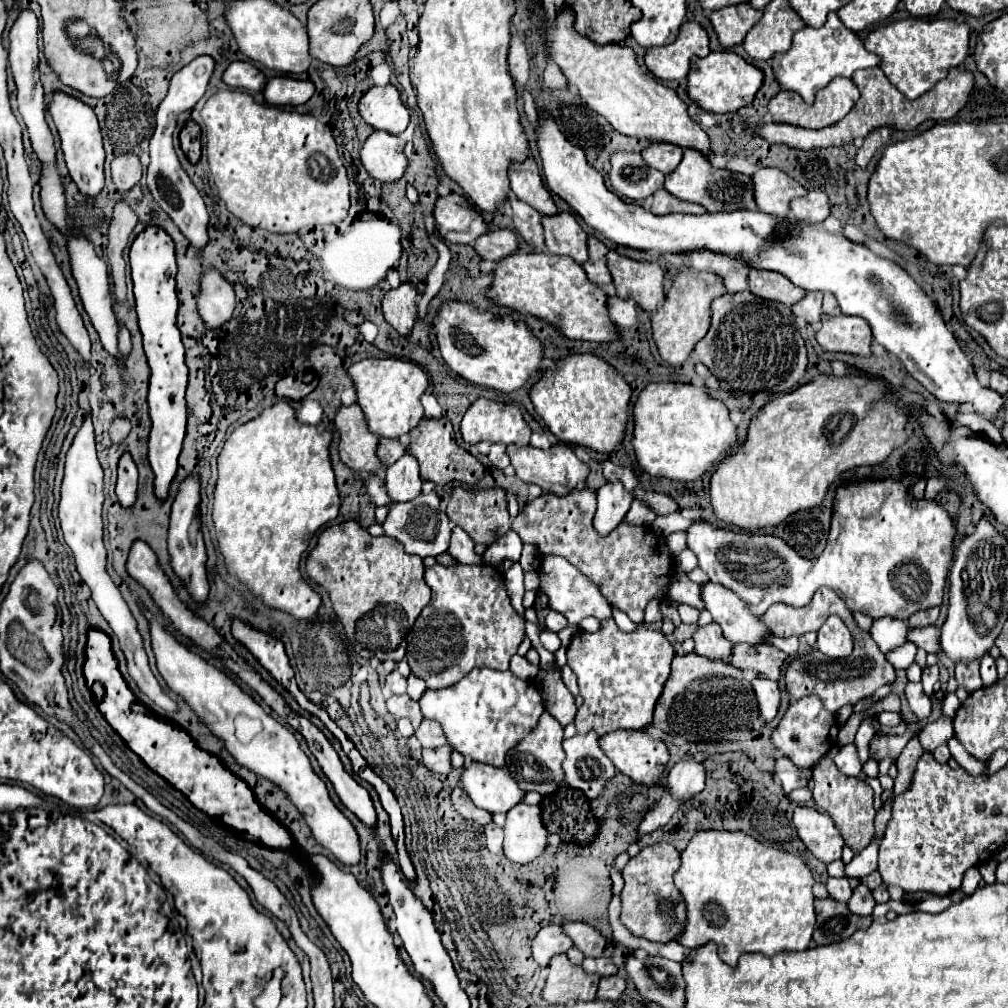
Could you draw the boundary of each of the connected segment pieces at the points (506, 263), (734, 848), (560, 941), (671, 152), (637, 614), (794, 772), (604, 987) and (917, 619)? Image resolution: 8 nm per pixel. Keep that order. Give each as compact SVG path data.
M513 253L497 261L493 269L493 283L489 287L495 293L493 301L499 307L511 311L525 311L533 317L549 319L555 327L565 327L569 339L585 341L611 341L617 339L617 331L607 317L607 295L601 287L593 285L583 267L569 257L557 257L547 253Z
M705 829L705 831L697 831L693 835L693 839L687 843L685 851L681 851L681 867L679 871L673 875L673 883L677 887L677 891L681 891L681 897L685 899L685 905L687 905L687 925L685 925L685 931L677 937L677 943L681 943L683 947L687 949L697 949L701 947L703 943L707 941L715 941L717 943L717 949L719 949L719 955L725 963L729 965L735 965L737 959L739 959L739 953L763 953L763 955L775 955L777 951L801 951L801 949L807 949L809 941L811 941L811 933L813 933L813 925L815 925L815 911L813 911L813 893L811 893L811 887L815 883L809 867L805 865L805 861L797 855L791 855L791 853L785 853L785 851L779 851L775 847L767 847L759 841L755 841L751 835L743 833L743 831L725 831L725 829Z
M547 925L535 935L531 953L539 967L547 967L551 957L565 953L569 947L573 947L573 941L563 933L563 929L559 925Z
M653 143L647 149L643 149L641 155L649 167L669 175L681 163L683 149L677 147L675 143Z
M573 489L569 495L559 497L553 493L543 493L537 499L529 501L513 519L511 529L521 537L523 543L531 543L539 549L539 553L551 553L551 555L561 555L565 557L573 567L577 567L585 577L589 577L601 591L603 597L607 597L607 601L611 601L613 605L617 605L621 611L625 611L629 615L629 619L633 623L641 623L643 621L643 609L647 605L647 601L655 595L659 595L659 591L669 583L669 579L675 575L675 561L665 545L665 541L661 537L655 537L653 531L643 529L643 527L629 527L623 523L623 529L617 527L613 529L613 533L609 533L607 537L601 537L593 531L593 515L595 515L595 491L591 489Z
M779 757L775 761L775 779L781 783L785 795L791 793L793 789L805 787L807 781L811 779L811 771L809 769L797 769L787 757Z
M601 977L599 981L599 989L597 989L597 999L603 1001L615 1001L621 997L621 993L625 991L625 979L623 977Z
M929 609L929 611L921 611L921 613L915 613L913 617L907 619L909 627L925 627L925 625L935 625L939 617L939 609Z

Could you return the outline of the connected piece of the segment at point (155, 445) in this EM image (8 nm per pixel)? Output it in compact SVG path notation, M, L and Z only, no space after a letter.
M149 225L135 237L129 249L129 259L131 259L131 277L133 277L137 315L139 315L139 329L143 335L145 355L151 367L147 403L153 425L147 447L149 447L149 465L155 475L153 493L159 501L165 501L169 497L169 485L177 473L177 457L181 453L181 443L185 437L185 423L187 423L187 407L185 407L187 367L185 367L185 351L181 335L175 325L177 317L175 243L161 227Z

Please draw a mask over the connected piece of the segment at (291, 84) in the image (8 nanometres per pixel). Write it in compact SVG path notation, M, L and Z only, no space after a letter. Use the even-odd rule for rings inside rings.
M275 77L265 83L265 99L271 105L303 105L315 93L315 85L307 79L293 77Z

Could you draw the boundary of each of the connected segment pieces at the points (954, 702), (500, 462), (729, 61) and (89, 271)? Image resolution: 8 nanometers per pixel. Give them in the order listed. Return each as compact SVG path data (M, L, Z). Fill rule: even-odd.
M949 693L949 695L945 697L945 701L943 701L941 711L943 711L943 715L945 715L945 717L953 719L953 715L955 715L955 711L957 711L957 707L959 707L959 705L961 705L961 701L957 699L957 695L955 695L955 693Z
M501 443L491 445L491 451L489 451L487 457L489 457L491 465L497 467L497 469L503 469L503 467L509 465L509 457L507 457L507 453L505 453L505 445L501 445Z
M713 51L707 57L693 57L687 75L687 93L701 109L711 113L729 113L749 105L763 85L763 71L731 51Z
M71 237L67 241L67 249L71 255L71 267L73 267L73 277L79 287L79 295L83 301L83 307L93 321L93 327L97 329L103 347L117 359L119 365L123 365L123 357L117 351L117 319L113 313L113 297L109 293L109 275L107 275L107 263L97 257L93 245L85 237Z

